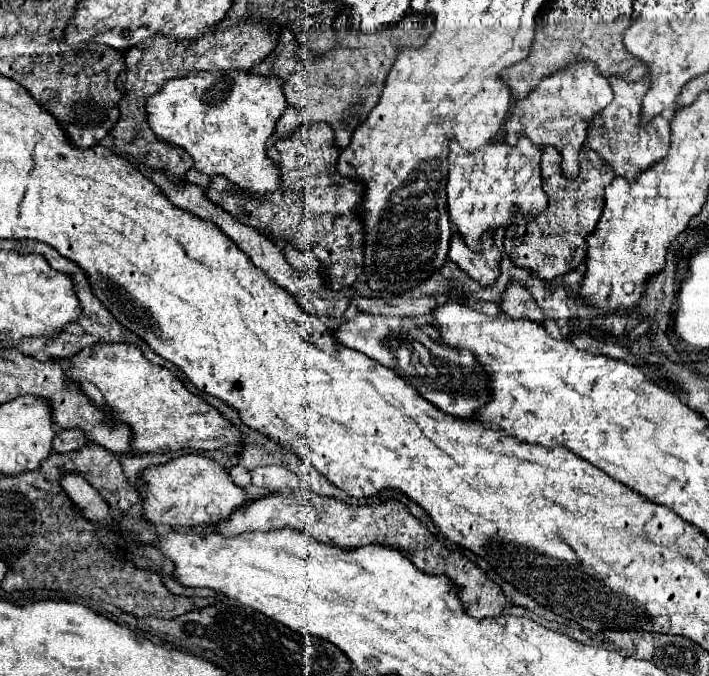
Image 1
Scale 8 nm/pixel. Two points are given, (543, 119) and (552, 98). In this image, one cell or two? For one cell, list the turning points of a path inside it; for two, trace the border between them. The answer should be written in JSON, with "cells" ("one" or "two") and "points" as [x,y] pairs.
{"cells":"one","points":[[547,114]]}

